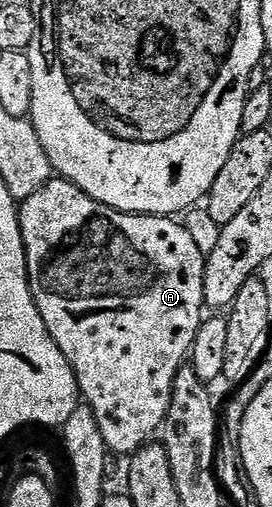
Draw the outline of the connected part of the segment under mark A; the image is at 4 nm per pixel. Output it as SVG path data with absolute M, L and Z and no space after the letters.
M61 178L50 179L43 188L36 190L36 194L21 201L18 221L20 234L24 238L26 273L30 279L30 293L36 302L36 310L40 310L40 318L44 318L44 326L48 326L48 334L54 339L64 358L68 358L76 374L81 399L94 412L96 426L100 428L100 438L104 438L107 453L114 455L115 452L123 458L129 457L153 437L150 436L153 432L155 435L161 429L164 418L168 414L176 374L187 363L190 348L202 325L206 308L204 298L206 253L196 247L196 242L192 242L192 234L188 234L185 223L168 216L143 216L132 212L117 212L115 208L109 208L99 200L93 200L71 180Z

